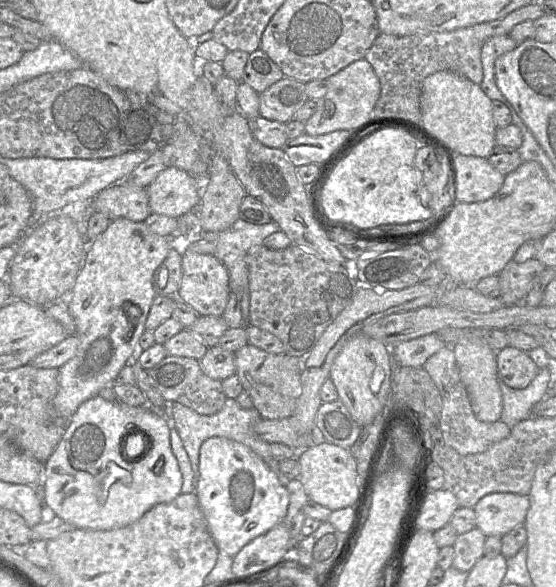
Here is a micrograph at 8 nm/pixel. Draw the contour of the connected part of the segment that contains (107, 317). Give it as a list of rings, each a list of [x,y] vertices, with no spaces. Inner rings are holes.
[[[127,218],[111,220],[107,229],[90,241],[85,261],[68,294],[67,304],[73,317],[79,339],[77,352],[59,368],[59,387],[53,400],[56,415],[68,423],[81,403],[97,395],[107,385],[114,383],[119,371],[131,360],[137,361],[138,341],[145,329],[152,301],[156,296],[153,275],[171,249],[171,236],[161,236],[152,232],[144,221],[135,222]],[[124,305],[136,305],[141,314],[135,323],[124,311]]]

